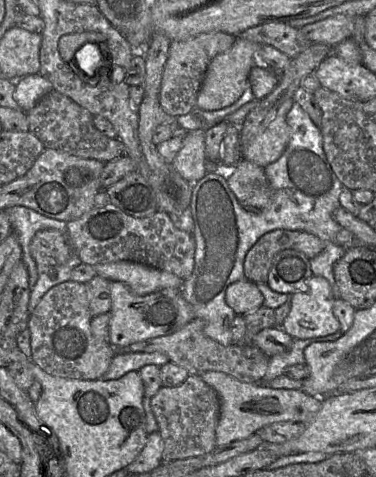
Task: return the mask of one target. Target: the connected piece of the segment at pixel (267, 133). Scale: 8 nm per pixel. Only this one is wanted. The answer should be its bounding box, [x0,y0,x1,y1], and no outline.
[244,99,294,168]

